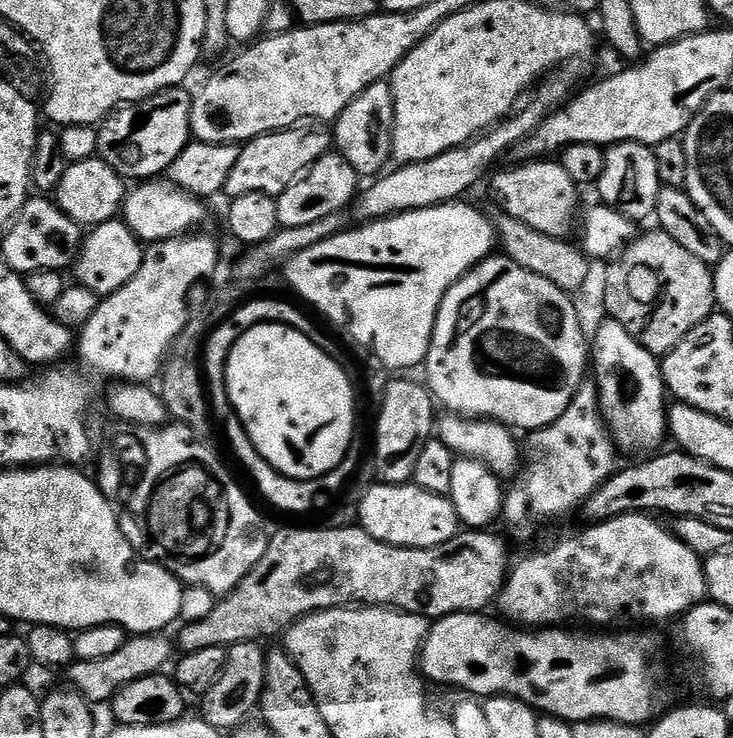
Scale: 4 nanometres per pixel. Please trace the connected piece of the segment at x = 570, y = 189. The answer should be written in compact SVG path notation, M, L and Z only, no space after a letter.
M548 158L512 167L516 168L509 172L497 171L491 177L492 200L500 207L497 209L526 226L534 226L538 234L550 234L550 238L567 241L577 227L578 213L581 211L581 189L572 181L570 174L566 174L559 162Z

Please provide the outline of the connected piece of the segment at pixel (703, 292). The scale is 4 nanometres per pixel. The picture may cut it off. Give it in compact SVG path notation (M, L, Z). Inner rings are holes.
M653 230L645 236L637 235L607 267L607 315L626 326L626 334L657 358L672 352L716 308L713 269L665 232Z

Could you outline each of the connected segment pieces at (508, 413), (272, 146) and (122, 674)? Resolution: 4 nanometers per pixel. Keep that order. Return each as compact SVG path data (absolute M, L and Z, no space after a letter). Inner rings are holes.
M493 254L488 259L477 264L471 272L467 272L460 281L450 289L444 296L444 301L440 303L440 309L434 322L432 331L432 341L428 347L428 368L427 387L433 397L441 405L445 404L449 413L465 418L483 418L485 420L495 420L497 424L503 424L513 430L528 428L527 430L539 430L545 428L547 424L552 424L570 406L570 402L578 394L578 390L586 383L584 371L590 368L590 340L583 336L582 327L579 326L578 315L575 313L573 297L567 292L563 292L546 278L538 278L530 270L522 270L518 262L514 262L509 256L503 254Z
M304 122L299 126L281 128L279 132L266 132L247 141L240 148L238 162L226 178L223 195L235 198L242 194L261 192L267 196L278 197L283 194L295 180L300 179L318 158L333 151L334 132L324 122Z
M136 634L131 638L125 639L122 650L117 650L115 654L110 654L106 658L98 658L97 660L77 660L71 668L67 669L66 676L69 676L71 687L82 693L93 705L107 705L118 694L118 690L122 690L122 686L126 686L130 682L134 682L138 678L146 678L147 676L157 675L170 661L173 659L172 648L174 652L174 644L167 640L164 634Z

